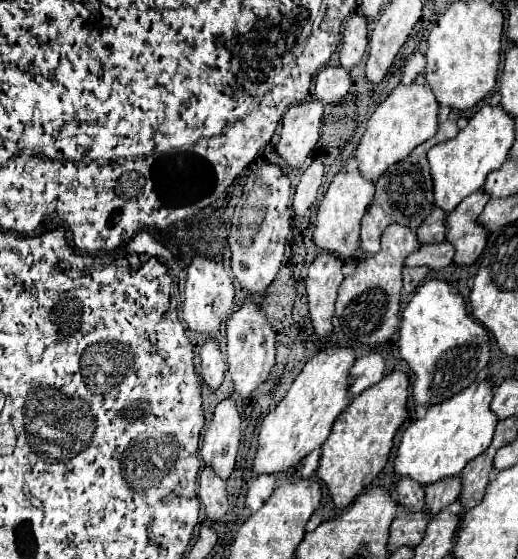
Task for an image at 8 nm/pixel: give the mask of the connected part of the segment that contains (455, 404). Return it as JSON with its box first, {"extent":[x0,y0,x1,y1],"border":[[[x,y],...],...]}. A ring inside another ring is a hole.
{"extent":[393,381,497,487],"border":[[[481,381],[469,385],[465,391],[457,393],[449,401],[429,407],[427,415],[419,421],[413,421],[403,433],[393,463],[395,475],[411,477],[423,487],[459,475],[463,467],[471,459],[481,455],[491,443],[497,425],[497,417],[489,409],[491,399],[493,399],[491,383]]]}

